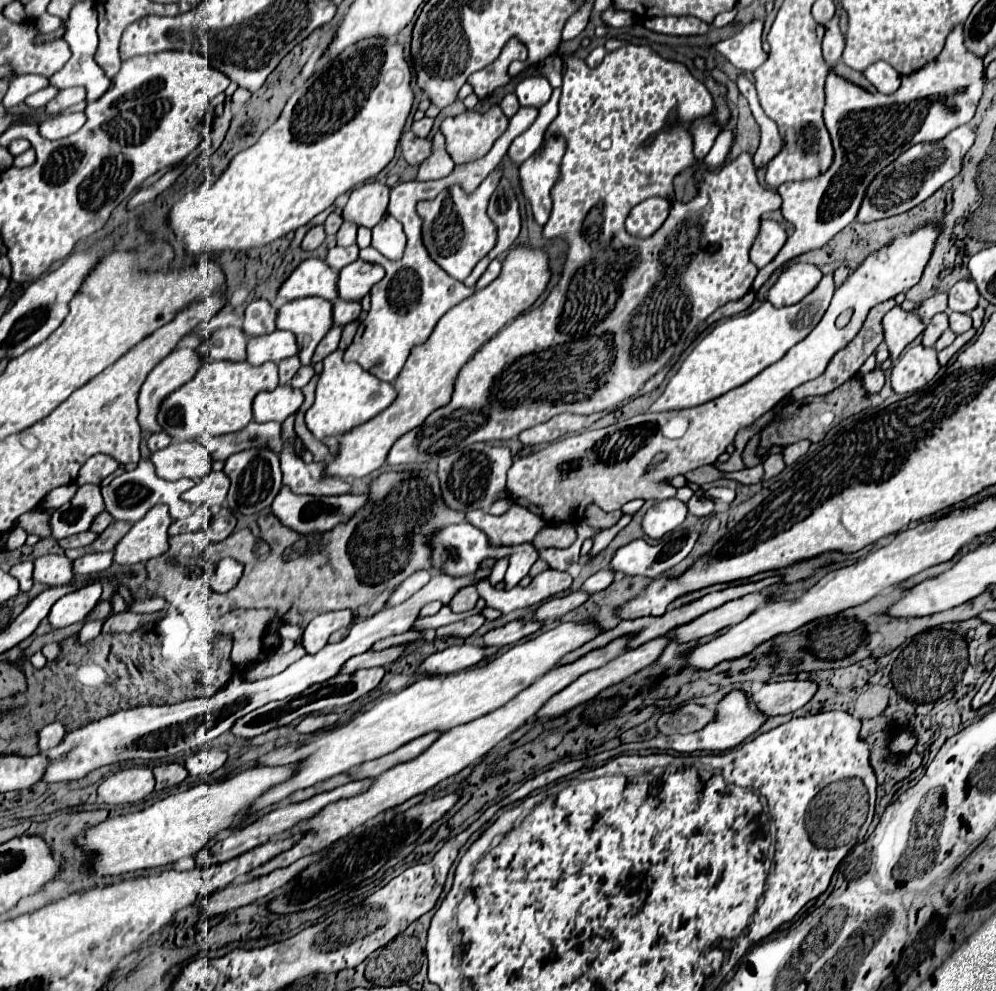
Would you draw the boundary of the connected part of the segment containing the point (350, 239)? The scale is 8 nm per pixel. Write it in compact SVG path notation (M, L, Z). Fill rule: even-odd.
M343 222L343 226L335 234L337 246L351 246L351 244L355 244L355 236L357 236L357 226L351 224L351 222Z

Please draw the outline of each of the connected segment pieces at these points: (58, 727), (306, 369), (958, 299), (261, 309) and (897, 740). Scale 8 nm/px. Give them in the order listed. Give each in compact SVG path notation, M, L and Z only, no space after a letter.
M53 722L49 726L45 726L39 732L39 750L45 752L49 748L55 748L57 744L61 744L61 740L65 738L65 728L61 722Z
M301 366L299 372L297 372L297 374L293 376L293 380L291 380L291 386L293 386L293 388L303 388L303 386L311 380L313 374L315 374L313 366Z
M971 278L959 280L949 290L949 310L951 312L971 312L977 306L977 300L979 300L979 292Z
M255 300L245 310L243 332L247 336L261 336L261 334L273 332L275 316L277 316L275 306L271 306L267 300Z
M901 732L899 736L893 738L893 742L891 742L891 750L893 750L893 752L907 754L907 752L913 748L913 744L915 744L915 738L913 738L909 732Z

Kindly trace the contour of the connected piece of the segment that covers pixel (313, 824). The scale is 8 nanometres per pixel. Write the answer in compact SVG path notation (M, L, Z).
M619 636L615 638L613 642L609 642L607 646L603 648L597 648L593 652L587 652L587 656L581 656L581 660L575 660L571 664L563 664L563 666L557 666L553 670L549 670L545 676L541 676L539 680L535 680L529 688L525 688L523 692L519 692L513 700L509 700L505 706L477 718L477 720L471 720L469 724L461 724L461 728L453 728L453 732L443 732L439 736L437 742L433 742L423 754L419 754L415 760L409 760L409 762L403 762L403 764L397 764L393 766L391 770L387 770L385 774L377 776L375 784L359 794L359 796L353 796L353 798L345 798L345 800L339 800L339 802L333 802L329 806L325 806L323 812L315 814L307 824L299 824L295 830L307 830L307 834L287 852L281 852L279 856L275 856L273 860L269 860L267 864L255 868L251 872L251 876L263 876L263 874L269 874L277 868L283 868L283 866L289 866L293 864L295 860L303 858L303 856L309 856L309 854L315 854L315 852L321 852L325 850L331 842L343 838L343 836L349 836L355 828L359 828L361 824L365 824L367 820L375 818L377 814L381 814L383 810L389 810L397 804L403 804L405 800L417 796L417 794L423 794L427 792L429 788L433 788L435 784L439 784L441 780L449 778L449 776L455 776L459 774L465 766L473 764L475 760L479 760L483 754L487 754L493 746L497 746L507 734L515 732L517 728L521 728L527 720L531 720L539 710L541 710L541 704L545 704L545 700L549 700L551 696L555 696L557 692L561 692L561 688L567 688L573 680L577 680L581 674L589 672L589 670L595 670L595 668L601 668L605 666L609 660L621 656L621 652L625 652L629 646L629 636Z

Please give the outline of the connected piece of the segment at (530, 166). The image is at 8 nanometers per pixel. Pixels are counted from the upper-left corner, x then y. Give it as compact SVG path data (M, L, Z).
M554 136L549 139L543 154L537 158L529 158L525 164L519 166L519 186L529 200L533 218L537 224L545 224L551 212L551 188L559 178L559 162L566 150L566 144L562 136Z

